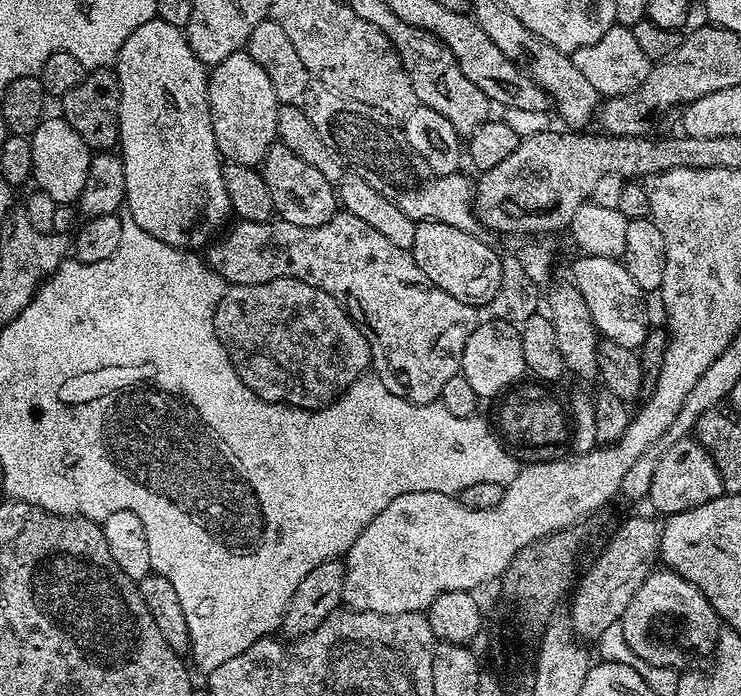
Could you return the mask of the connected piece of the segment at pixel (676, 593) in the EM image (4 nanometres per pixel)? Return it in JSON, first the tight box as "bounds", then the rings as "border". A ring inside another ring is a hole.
{"bounds":[619,570,718,666],"border":[[[654,570],[648,575],[646,582],[642,582],[642,586],[638,586],[634,598],[630,598],[630,606],[626,606],[619,622],[631,655],[635,659],[645,660],[645,665],[648,666],[663,665],[671,652],[671,663],[676,666],[684,666],[680,664],[686,663],[691,658],[692,652],[700,652],[707,644],[709,647],[715,641],[718,631],[718,617],[710,606],[706,594],[702,594],[702,590],[698,590],[698,586],[686,582],[678,573],[667,570]]]}

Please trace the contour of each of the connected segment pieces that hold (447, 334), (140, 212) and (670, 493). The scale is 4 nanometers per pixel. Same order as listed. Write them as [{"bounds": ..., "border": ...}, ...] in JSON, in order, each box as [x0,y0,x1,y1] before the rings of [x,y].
[{"bounds":[206,210,478,404],"border":[[[343,210],[337,211],[329,224],[313,228],[294,226],[279,218],[273,218],[267,224],[255,224],[249,220],[234,224],[227,229],[224,245],[213,243],[207,249],[206,263],[213,272],[219,272],[229,285],[261,284],[289,276],[330,294],[362,330],[372,351],[372,360],[381,360],[394,375],[404,379],[408,387],[407,399],[413,404],[439,401],[442,386],[460,372],[466,342],[478,323],[477,309],[466,302],[458,302],[458,298],[434,286],[434,282],[422,274],[409,249],[394,246],[394,242],[382,238],[378,230],[366,226],[362,218],[354,218],[354,214]]]},{"bounds":[114,18,233,250],"border":[[[157,18],[146,22],[142,26],[138,26],[138,30],[134,30],[134,34],[130,34],[130,38],[126,38],[126,42],[116,58],[114,71],[116,77],[120,80],[120,143],[118,152],[124,161],[124,173],[126,174],[124,199],[126,201],[127,215],[132,216],[134,222],[138,222],[138,226],[142,226],[142,230],[146,230],[146,234],[150,234],[170,246],[181,250],[200,250],[196,249],[200,247],[203,249],[213,239],[211,236],[220,227],[223,229],[229,223],[228,216],[231,217],[233,215],[230,194],[226,194],[224,164],[222,163],[218,146],[214,142],[214,126],[212,125],[210,110],[208,109],[209,73],[206,71],[206,66],[190,50],[187,35],[181,29],[170,26]]]},{"bounds":[647,438,725,517],"border":[[[694,438],[674,442],[659,453],[654,466],[654,478],[650,482],[647,499],[658,511],[670,517],[676,512],[685,512],[694,506],[702,506],[714,498],[725,495],[722,478],[709,458],[708,452]]]}]

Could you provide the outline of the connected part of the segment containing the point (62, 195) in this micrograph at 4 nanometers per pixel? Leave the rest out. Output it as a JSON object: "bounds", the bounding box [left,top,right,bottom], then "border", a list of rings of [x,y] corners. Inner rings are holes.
{"bounds":[32,118,94,204],"border":[[[62,118],[56,120],[41,119],[40,125],[33,130],[32,142],[32,180],[41,192],[50,194],[56,204],[72,204],[80,195],[85,195],[94,172],[94,152],[88,143]]]}

